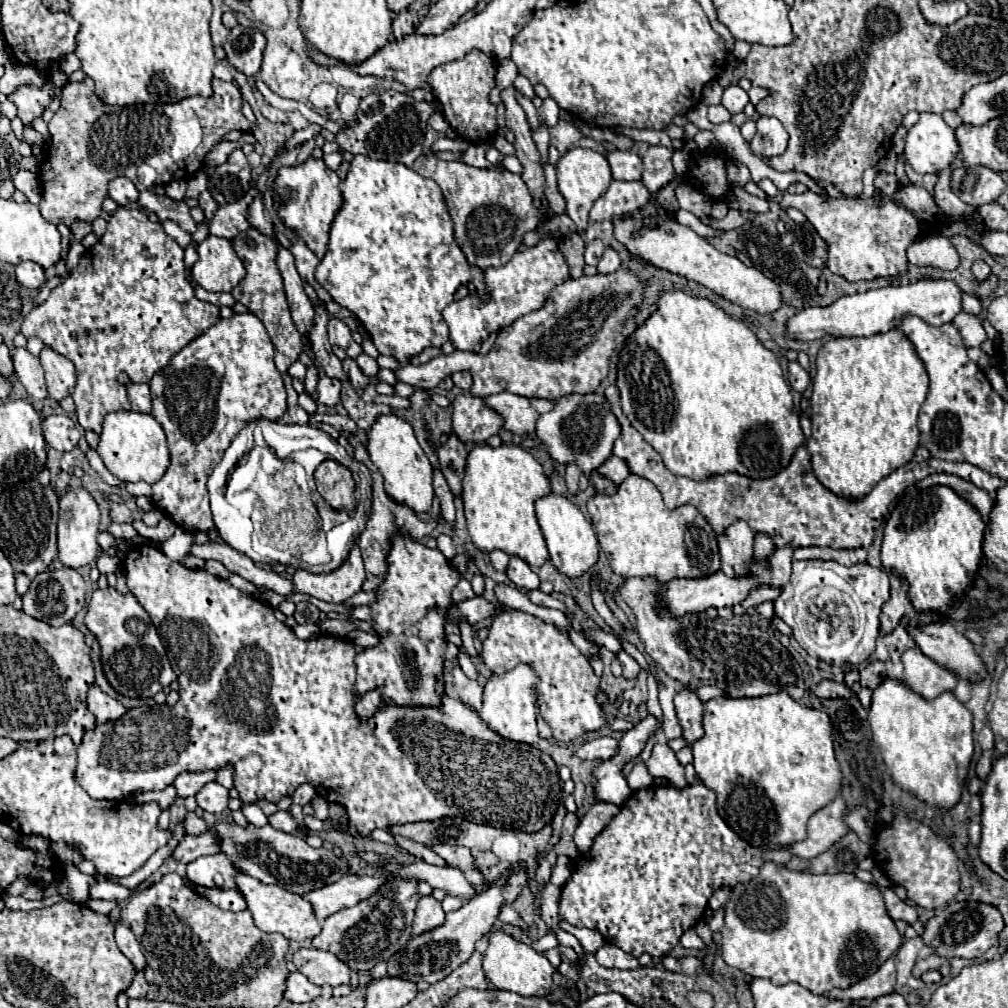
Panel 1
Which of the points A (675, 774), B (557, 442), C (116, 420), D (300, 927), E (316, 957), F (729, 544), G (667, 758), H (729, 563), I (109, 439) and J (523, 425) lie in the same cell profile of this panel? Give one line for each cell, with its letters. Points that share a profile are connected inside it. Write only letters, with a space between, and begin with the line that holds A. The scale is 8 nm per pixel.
A G
B
C I
D
E
F H
J

